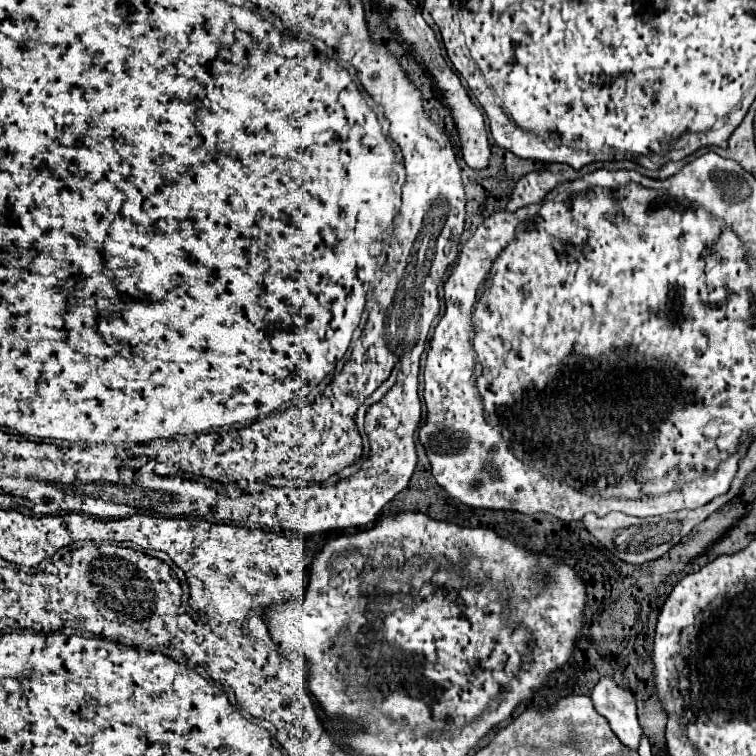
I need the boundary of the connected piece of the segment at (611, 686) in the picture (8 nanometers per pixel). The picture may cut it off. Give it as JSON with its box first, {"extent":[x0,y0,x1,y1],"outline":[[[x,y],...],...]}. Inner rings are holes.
{"extent":[592,676,642,748],"outline":[[[602,676],[592,690],[596,712],[600,712],[612,726],[612,732],[630,748],[638,746],[642,728],[636,718],[636,702],[630,690],[620,688],[612,676]]]}

